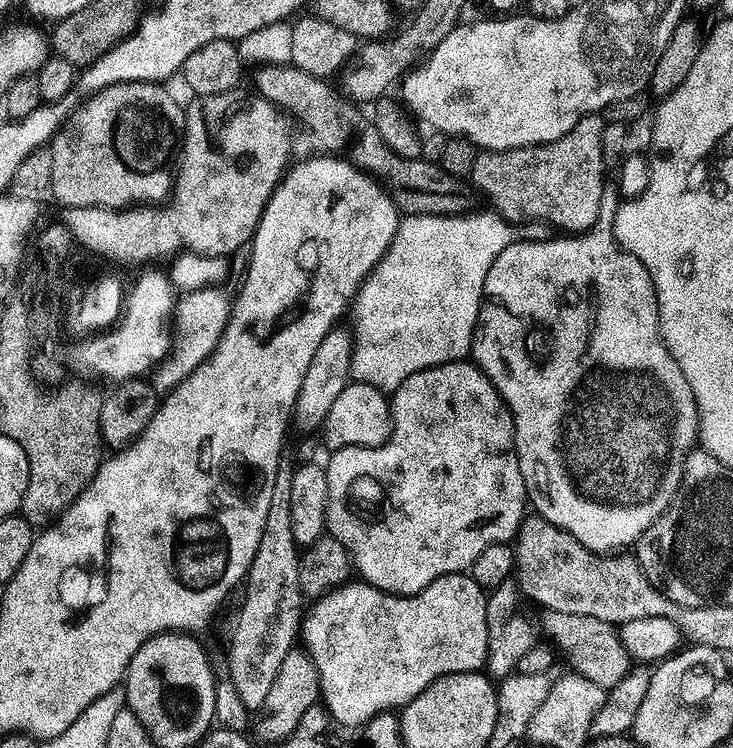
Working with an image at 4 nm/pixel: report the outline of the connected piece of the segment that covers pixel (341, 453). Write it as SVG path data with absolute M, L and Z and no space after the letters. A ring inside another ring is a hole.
M467 359L451 360L448 364L439 364L426 370L418 370L418 374L410 374L402 386L391 393L392 405L392 437L383 448L338 448L331 453L326 463L328 474L328 509L326 510L327 535L333 536L342 546L346 546L348 557L352 559L352 567L360 572L367 583L378 590L389 592L391 596L413 596L418 594L430 582L442 578L446 574L468 572L474 558L486 550L486 546L509 543L519 533L520 523L524 520L529 507L528 491L522 478L522 470L516 457L516 439L514 438L514 422L506 402L498 394L498 390L490 382L480 367Z

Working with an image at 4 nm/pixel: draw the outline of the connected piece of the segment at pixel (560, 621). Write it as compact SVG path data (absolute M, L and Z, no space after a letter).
M545 611L543 615L544 628L552 635L551 643L563 655L564 652L568 655L571 667L579 676L590 678L590 682L602 686L605 690L618 686L618 682L626 678L630 671L630 657L626 646L622 644L617 625L578 614Z

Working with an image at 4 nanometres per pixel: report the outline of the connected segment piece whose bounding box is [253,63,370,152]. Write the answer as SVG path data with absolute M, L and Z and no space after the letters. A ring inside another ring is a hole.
M291 63L263 64L254 71L255 93L299 120L314 134L319 144L328 152L340 152L361 135L369 119L357 109L353 101L336 96L323 77L307 74Z

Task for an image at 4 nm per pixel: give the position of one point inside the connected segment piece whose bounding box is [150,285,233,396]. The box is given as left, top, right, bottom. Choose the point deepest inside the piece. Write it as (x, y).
(200, 317)

